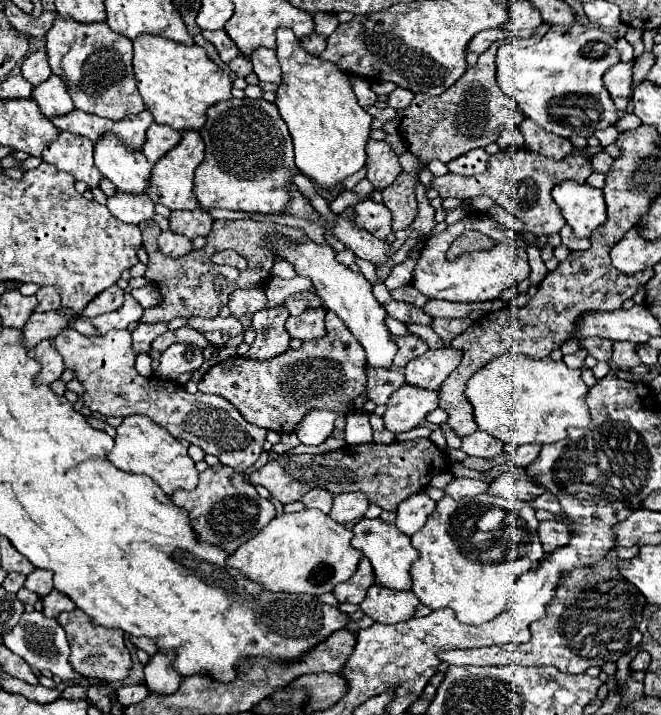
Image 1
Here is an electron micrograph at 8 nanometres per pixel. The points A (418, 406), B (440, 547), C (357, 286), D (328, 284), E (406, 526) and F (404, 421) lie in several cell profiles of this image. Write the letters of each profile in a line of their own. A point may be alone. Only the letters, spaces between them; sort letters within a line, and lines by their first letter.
A F
B
C D
E

